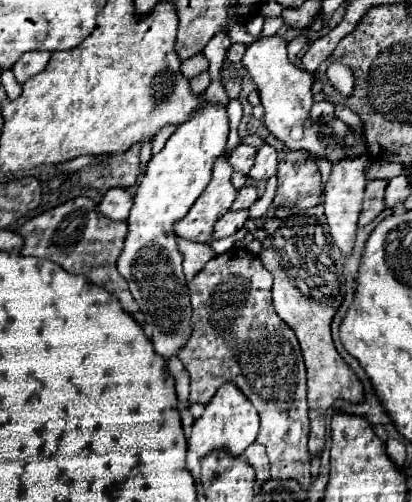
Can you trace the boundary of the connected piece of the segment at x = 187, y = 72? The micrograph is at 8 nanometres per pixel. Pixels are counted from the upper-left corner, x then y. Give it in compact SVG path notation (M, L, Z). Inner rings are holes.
M197 54L185 62L181 62L181 74L185 78L193 78L193 76L199 76L201 72L205 72L209 68L209 62L203 54Z

